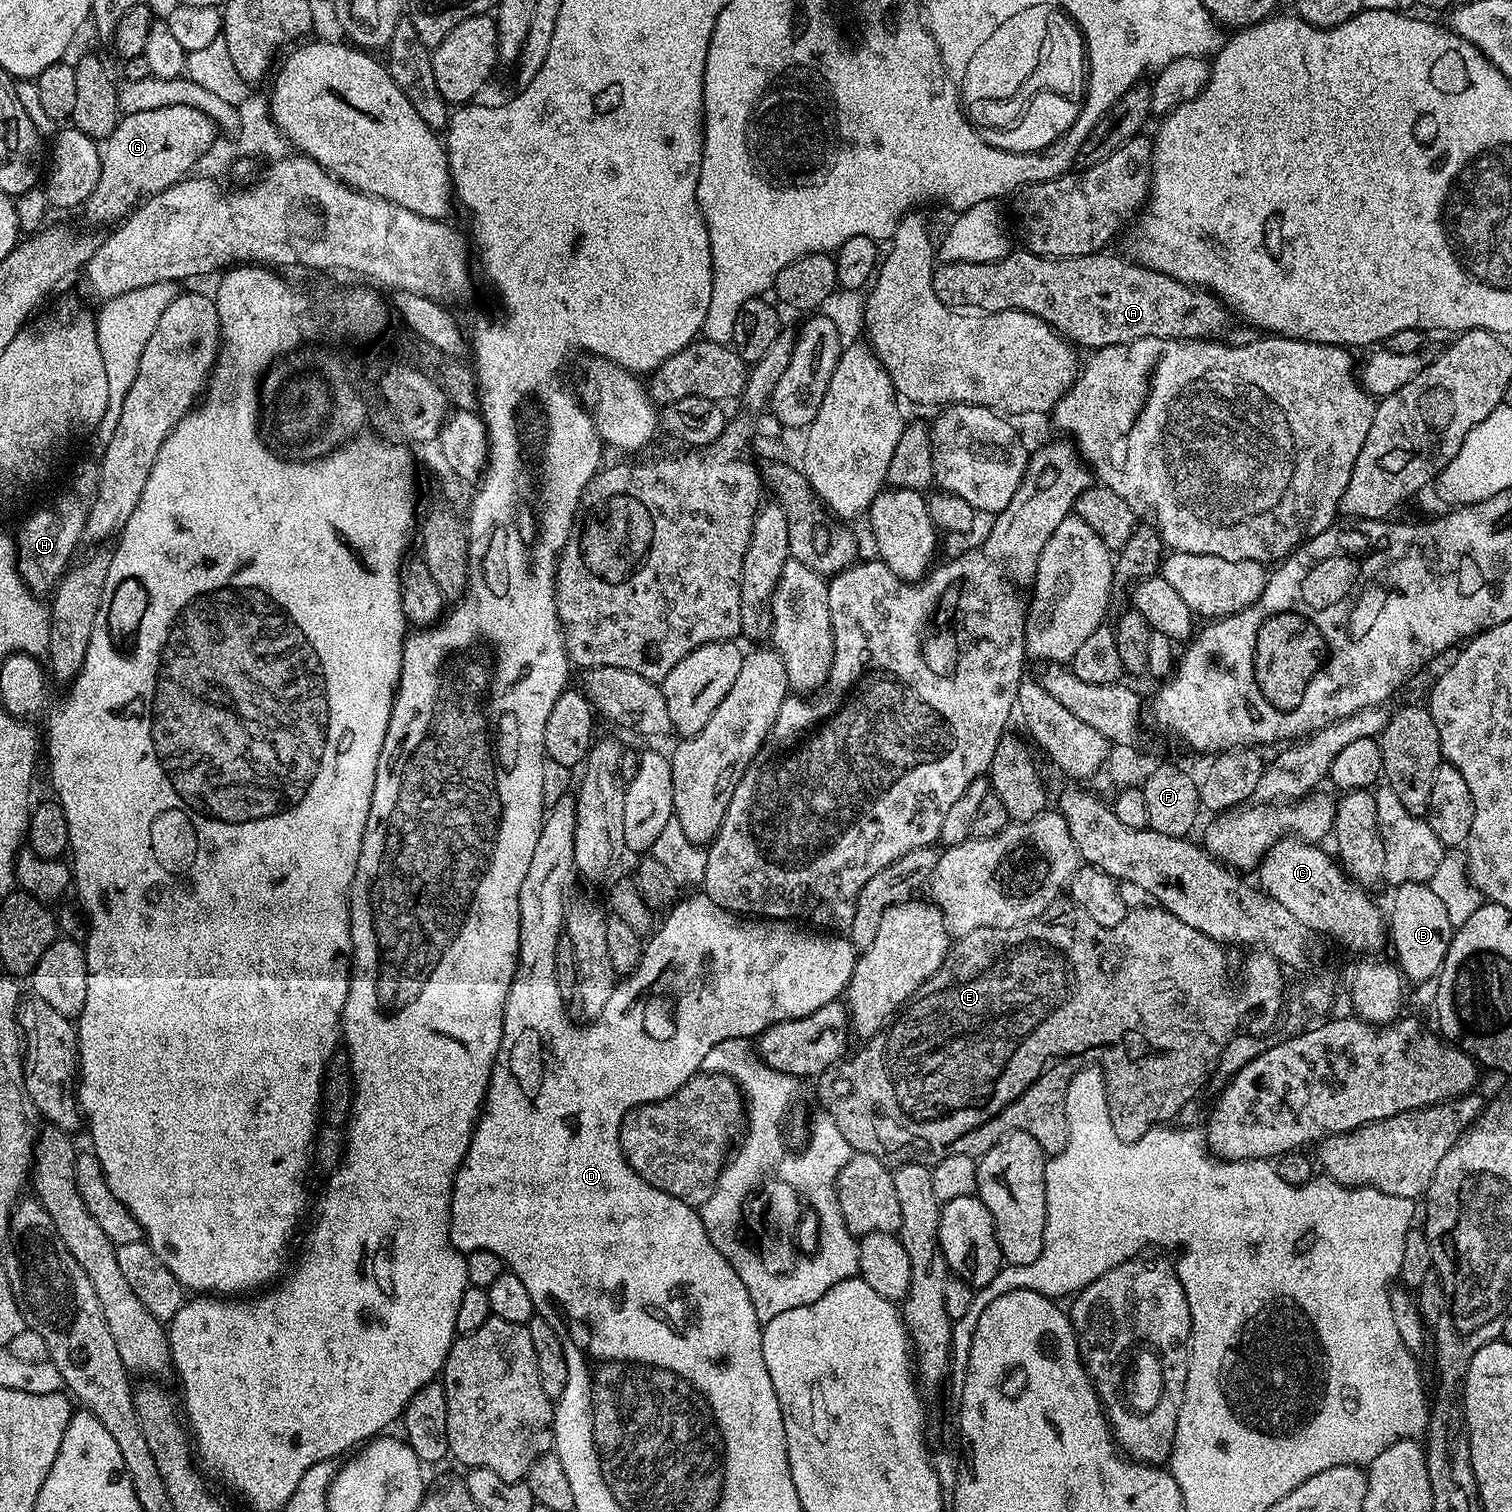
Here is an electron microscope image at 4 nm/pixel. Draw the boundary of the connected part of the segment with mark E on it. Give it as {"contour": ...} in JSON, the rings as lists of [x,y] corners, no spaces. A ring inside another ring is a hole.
{"contour":[[[1057,902],[1047,908],[1038,918],[1013,928],[983,928],[974,930],[974,934],[959,937],[949,947],[948,957],[942,966],[933,974],[925,984],[916,991],[904,1007],[896,1013],[894,1019],[883,1030],[876,1033],[867,1041],[864,1050],[857,1056],[849,1055],[843,1062],[831,1067],[819,1077],[820,1096],[824,1099],[823,1107],[838,1122],[838,1130],[842,1130],[842,1138],[852,1147],[853,1153],[865,1152],[871,1156],[879,1156],[885,1161],[896,1162],[928,1162],[937,1155],[938,1150],[944,1150],[950,1142],[962,1137],[968,1131],[982,1126],[994,1118],[1004,1107],[1010,1106],[1015,1099],[1023,1094],[1029,1086],[1040,1076],[1050,1064],[1051,1059],[1059,1052],[1076,1051],[1090,1044],[1100,1042],[1134,1042],[1130,1054],[1132,1062],[1136,1064],[1136,1077],[1128,1084],[1127,1095],[1116,1099],[1113,1108],[1108,1109],[1110,1124],[1115,1136],[1127,1144],[1133,1144],[1144,1137],[1152,1127],[1157,1127],[1175,1120],[1174,1119],[1205,1086],[1208,1074],[1215,1070],[1216,1062],[1221,1058],[1226,1046],[1238,1028],[1243,1027],[1248,1014],[1244,1008],[1246,996],[1239,989],[1232,989],[1228,978],[1228,966],[1224,954],[1225,947],[1208,935],[1202,934],[1194,926],[1186,926],[1182,918],[1174,918],[1165,908],[1151,906],[1152,908],[1133,907],[1126,914],[1118,926],[1098,926],[1086,910],[1082,910],[1071,902]],[[1144,1048],[1159,1048],[1161,1056],[1148,1058]]]}

